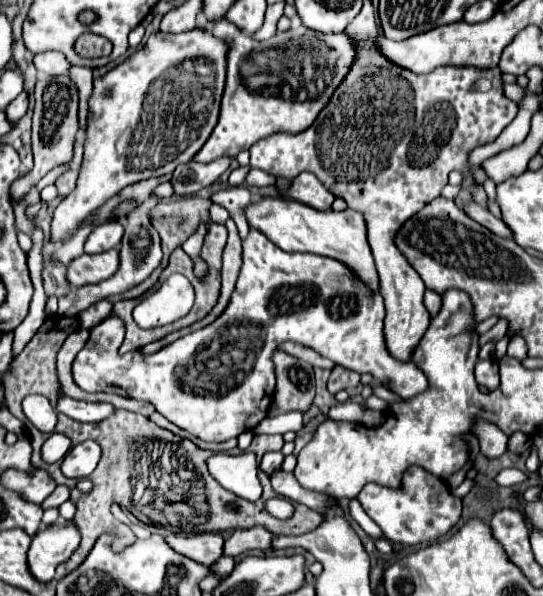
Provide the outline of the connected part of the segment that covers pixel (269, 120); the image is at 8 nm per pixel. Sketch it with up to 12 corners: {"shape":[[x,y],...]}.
{"shape":[[225,16],[227,82],[195,162],[303,132],[351,66],[345,34],[257,42]]}

